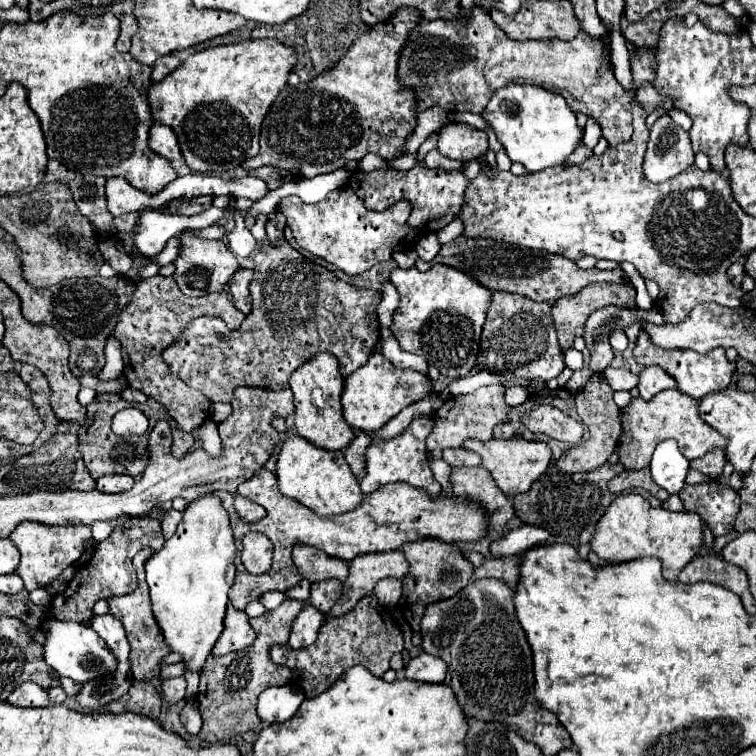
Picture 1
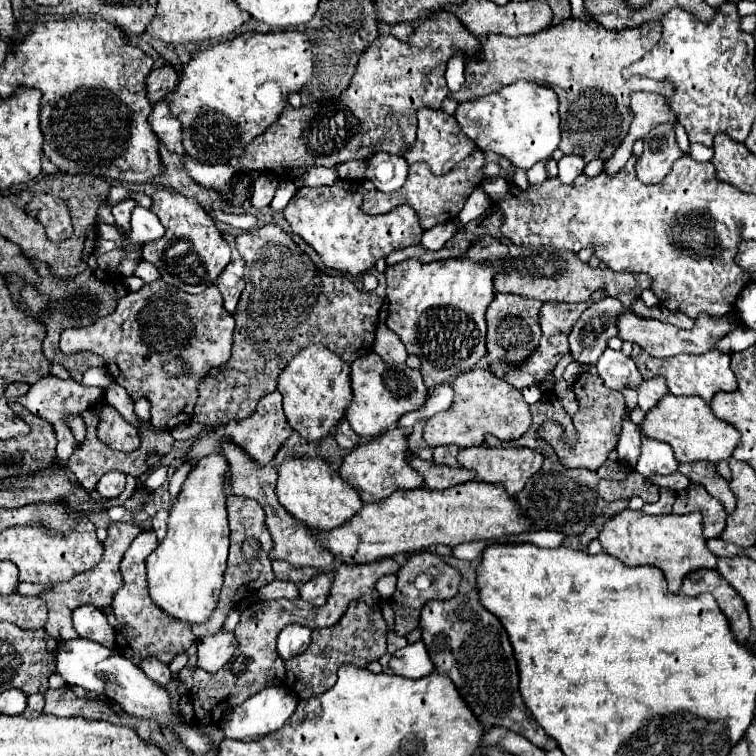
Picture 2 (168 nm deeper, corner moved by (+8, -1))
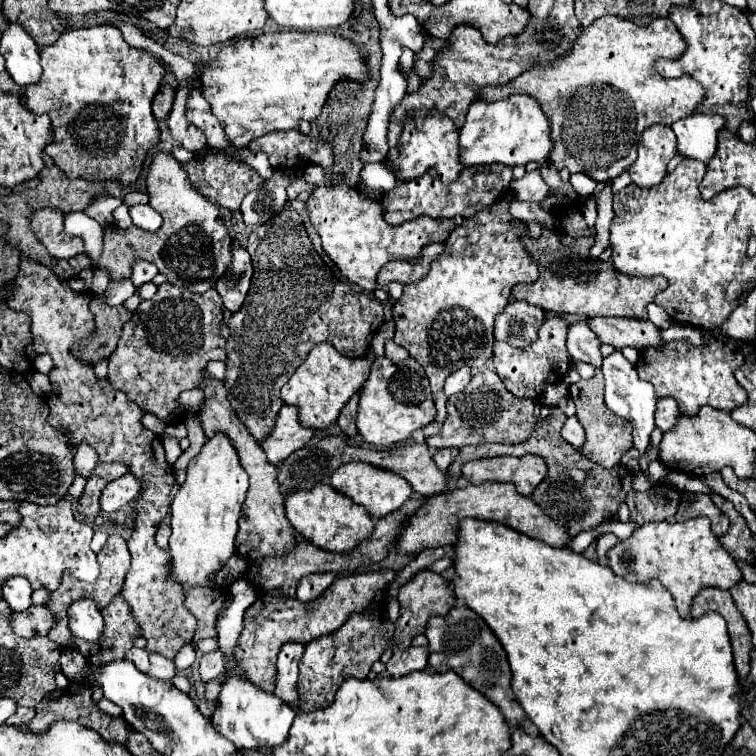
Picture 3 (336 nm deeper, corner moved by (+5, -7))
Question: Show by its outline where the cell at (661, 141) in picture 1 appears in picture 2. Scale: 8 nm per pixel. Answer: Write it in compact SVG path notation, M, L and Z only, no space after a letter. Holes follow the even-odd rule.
M673 132L661 136L649 134L643 144L643 154L637 160L637 178L643 184L659 184L671 172L675 160L683 156L683 152L679 150Z

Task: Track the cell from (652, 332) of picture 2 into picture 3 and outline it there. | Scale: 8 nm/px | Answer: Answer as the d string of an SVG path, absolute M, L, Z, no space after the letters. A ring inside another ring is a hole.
M588 318L590 328L598 336L602 344L612 344L616 350L632 346L632 348L660 348L664 340L660 338L660 330L648 320L636 318Z

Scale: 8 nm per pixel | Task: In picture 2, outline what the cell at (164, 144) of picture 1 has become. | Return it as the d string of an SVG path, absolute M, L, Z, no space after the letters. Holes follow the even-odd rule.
M167 100L159 102L153 106L153 112L149 116L149 124L155 132L155 136L175 154L183 154L183 144L181 144L181 124L171 116Z

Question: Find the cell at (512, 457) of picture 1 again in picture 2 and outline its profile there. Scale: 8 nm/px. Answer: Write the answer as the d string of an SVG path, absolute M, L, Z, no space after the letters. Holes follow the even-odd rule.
M477 446L477 448L463 448L457 454L457 460L463 468L475 470L479 480L495 486L503 486L507 494L517 494L523 490L525 482L541 468L543 456L537 450L531 448L489 448L489 446Z

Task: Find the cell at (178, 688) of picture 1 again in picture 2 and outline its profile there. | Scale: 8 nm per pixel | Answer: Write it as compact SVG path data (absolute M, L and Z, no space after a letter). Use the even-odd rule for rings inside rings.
M155 658L145 660L145 662L141 664L141 670L143 670L153 682L157 682L159 686L169 686L171 680L173 680L169 666L163 664L163 662L159 662L159 660L155 660Z

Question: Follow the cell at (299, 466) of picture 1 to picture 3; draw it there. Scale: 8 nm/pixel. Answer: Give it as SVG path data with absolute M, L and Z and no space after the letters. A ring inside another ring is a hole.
M316 484L310 490L294 492L286 498L286 516L294 530L308 540L310 544L326 550L326 552L350 552L354 550L364 538L368 538L374 530L374 522L368 516L366 508L354 504L346 496L340 496L328 484Z

